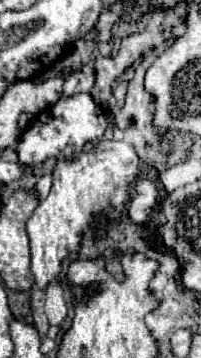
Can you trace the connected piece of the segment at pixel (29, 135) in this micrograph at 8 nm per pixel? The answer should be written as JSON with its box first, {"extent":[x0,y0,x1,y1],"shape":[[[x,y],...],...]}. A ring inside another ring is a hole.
{"extent":[16,94,108,168],"shape":[[[76,94],[70,98],[62,96],[52,108],[38,114],[34,118],[34,122],[30,124],[30,128],[22,132],[16,152],[18,152],[20,162],[24,166],[32,166],[32,168],[40,166],[46,158],[58,158],[58,160],[74,158],[74,156],[82,154],[82,148],[86,142],[100,140],[106,126],[108,126],[108,116],[94,102],[94,98],[90,94]]]}

